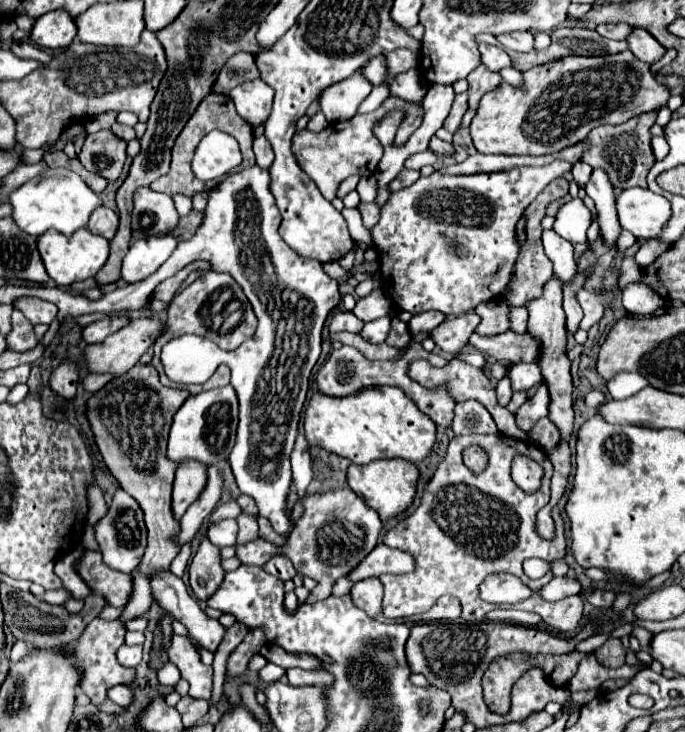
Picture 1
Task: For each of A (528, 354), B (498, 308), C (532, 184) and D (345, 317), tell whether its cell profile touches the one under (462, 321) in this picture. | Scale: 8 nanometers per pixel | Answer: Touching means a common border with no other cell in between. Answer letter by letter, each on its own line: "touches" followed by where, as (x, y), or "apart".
A: touches (469, 338)
B: touches (479, 319)
C: touches (459, 314)
D: apart

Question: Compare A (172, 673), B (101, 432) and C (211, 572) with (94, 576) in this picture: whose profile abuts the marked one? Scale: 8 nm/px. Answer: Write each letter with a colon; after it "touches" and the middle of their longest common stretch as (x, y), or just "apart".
A: apart
B: touches (130, 591)
C: apart

